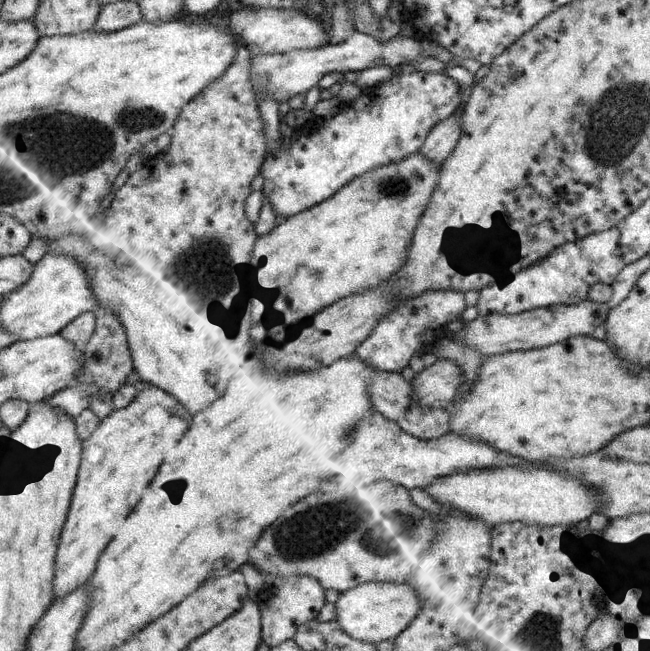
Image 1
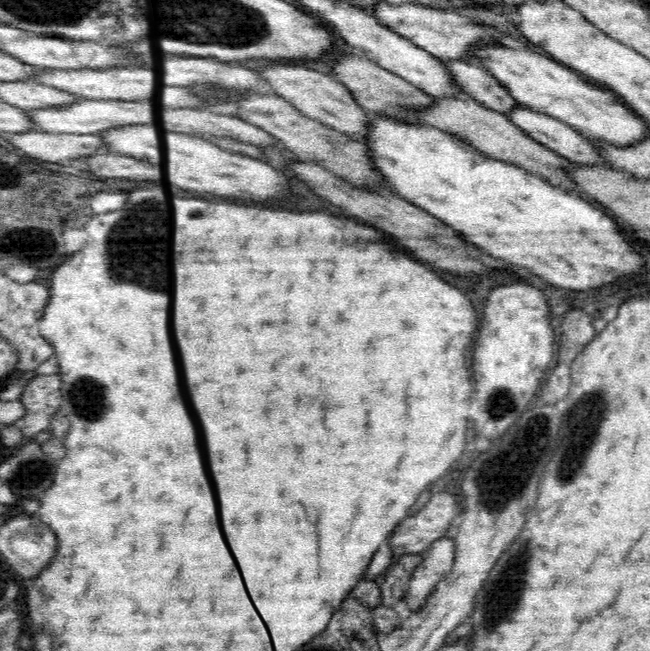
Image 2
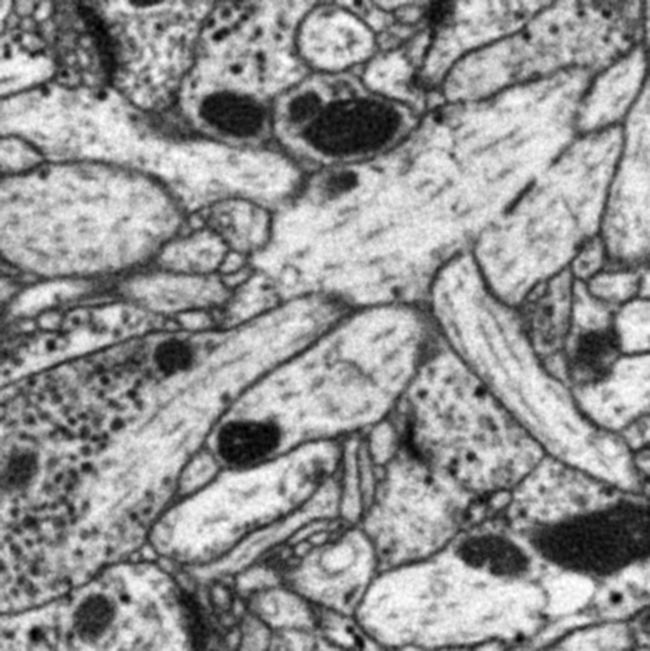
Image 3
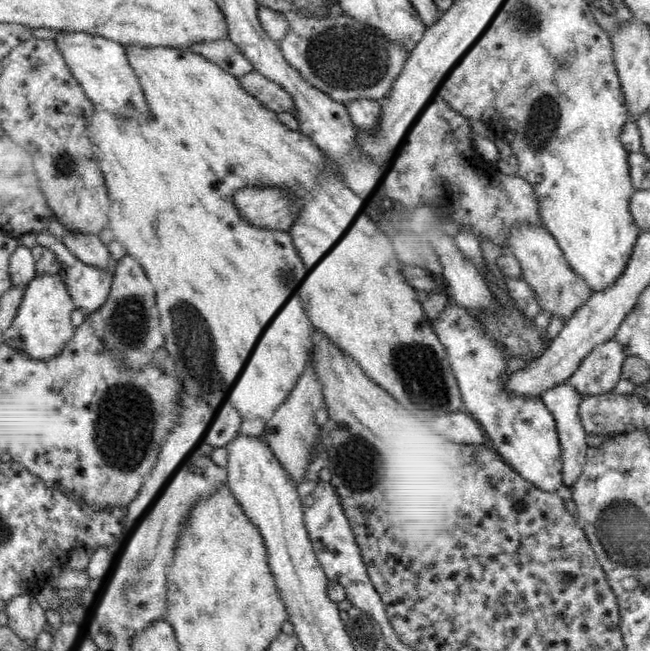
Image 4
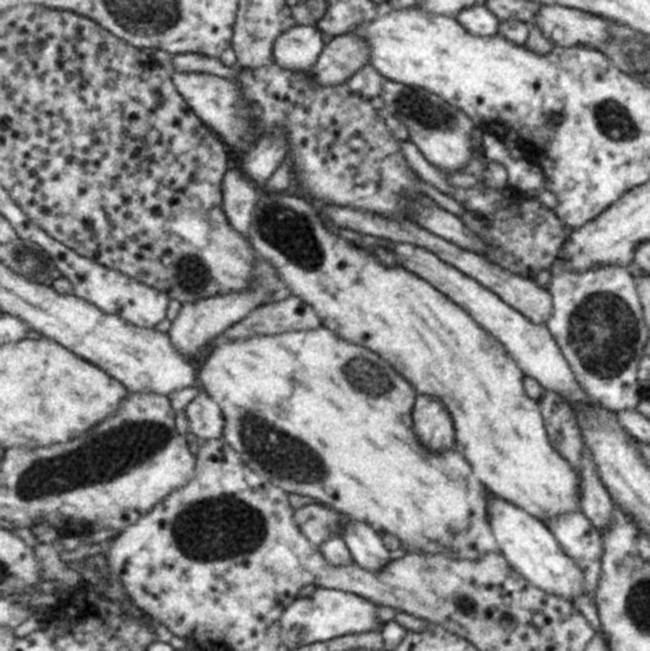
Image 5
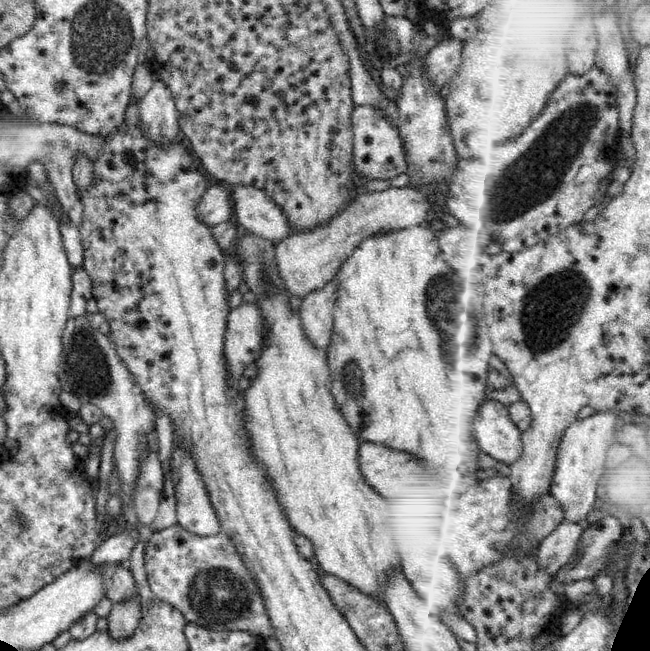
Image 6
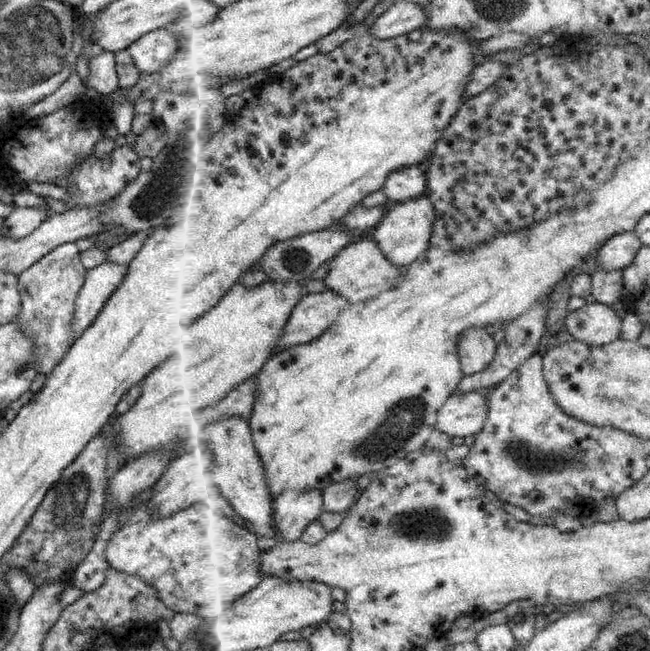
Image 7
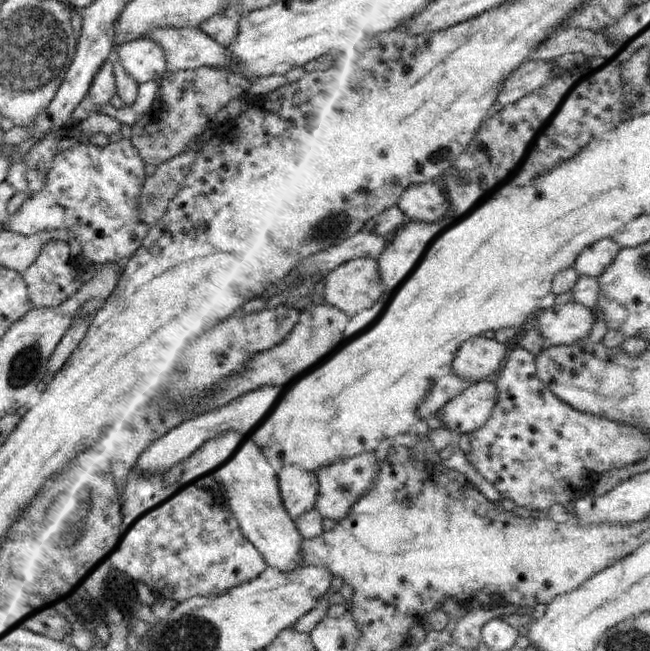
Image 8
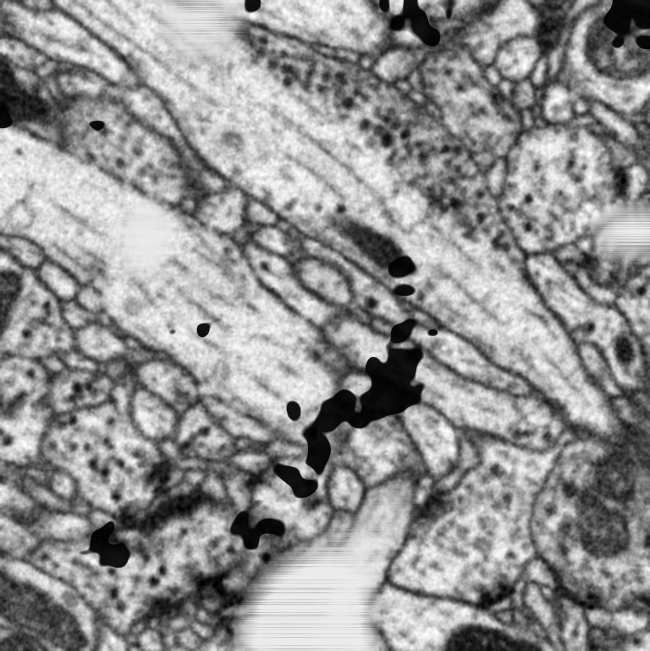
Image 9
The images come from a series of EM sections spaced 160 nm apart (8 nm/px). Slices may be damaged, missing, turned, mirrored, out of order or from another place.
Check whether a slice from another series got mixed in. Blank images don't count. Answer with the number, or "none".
2

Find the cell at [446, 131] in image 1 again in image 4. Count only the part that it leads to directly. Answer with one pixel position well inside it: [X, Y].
[459, 428]

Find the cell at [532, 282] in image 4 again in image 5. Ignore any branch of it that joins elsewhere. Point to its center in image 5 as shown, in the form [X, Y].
[440, 132]

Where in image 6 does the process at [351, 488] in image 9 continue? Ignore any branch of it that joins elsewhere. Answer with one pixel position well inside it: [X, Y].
[496, 434]

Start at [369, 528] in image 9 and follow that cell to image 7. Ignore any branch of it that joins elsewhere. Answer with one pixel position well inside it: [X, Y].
[240, 471]

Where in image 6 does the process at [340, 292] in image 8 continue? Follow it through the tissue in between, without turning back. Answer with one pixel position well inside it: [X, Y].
[308, 259]

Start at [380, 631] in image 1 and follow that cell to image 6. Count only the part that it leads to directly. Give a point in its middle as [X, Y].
[581, 462]

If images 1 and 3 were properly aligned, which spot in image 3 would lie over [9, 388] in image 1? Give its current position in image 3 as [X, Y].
[649, 313]

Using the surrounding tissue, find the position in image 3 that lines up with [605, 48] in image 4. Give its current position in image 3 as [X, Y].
[584, 624]

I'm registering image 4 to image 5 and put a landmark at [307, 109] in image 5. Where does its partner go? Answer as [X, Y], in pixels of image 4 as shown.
[534, 359]

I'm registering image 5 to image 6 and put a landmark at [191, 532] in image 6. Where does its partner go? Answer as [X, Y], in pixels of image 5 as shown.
[561, 283]

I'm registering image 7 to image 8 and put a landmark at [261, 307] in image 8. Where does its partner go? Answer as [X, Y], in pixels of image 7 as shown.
[250, 297]

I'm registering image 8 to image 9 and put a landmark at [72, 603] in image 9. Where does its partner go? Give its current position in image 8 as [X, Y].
[574, 594]

